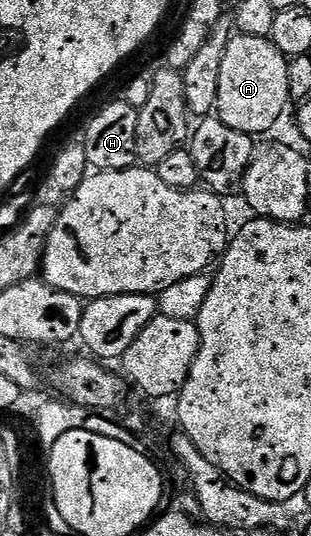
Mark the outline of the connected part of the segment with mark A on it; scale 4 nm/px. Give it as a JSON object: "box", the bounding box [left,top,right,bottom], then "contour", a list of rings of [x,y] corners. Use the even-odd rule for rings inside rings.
{"box":[217,33,292,136],"contour":[[[236,33],[225,48],[225,60],[221,60],[221,84],[217,92],[217,116],[229,128],[260,136],[279,122],[287,102],[292,101],[289,90],[288,59],[272,42],[257,36]]]}

